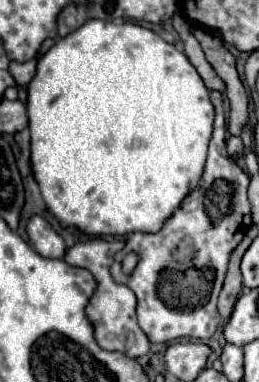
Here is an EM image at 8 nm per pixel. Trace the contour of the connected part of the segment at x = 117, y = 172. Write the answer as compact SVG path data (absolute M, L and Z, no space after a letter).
M89 20L75 32L57 40L37 62L37 72L27 84L27 116L29 116L29 134L31 134L31 166L33 178L39 184L41 196L47 210L59 220L63 228L77 228L89 236L123 236L131 232L157 232L173 216L183 198L199 186L207 146L213 132L213 104L209 100L209 90L205 82L191 66L187 56L179 52L173 44L161 40L153 30L131 22L105 22Z

